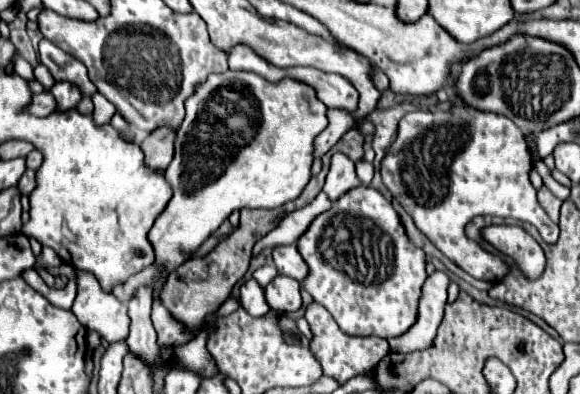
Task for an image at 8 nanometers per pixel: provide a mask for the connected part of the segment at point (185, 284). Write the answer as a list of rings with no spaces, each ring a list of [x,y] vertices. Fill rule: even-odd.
[[[349,129],[321,159],[323,159],[323,169],[317,177],[311,177],[311,181],[305,185],[303,193],[289,201],[287,205],[281,205],[279,209],[241,209],[241,223],[239,227],[227,235],[209,255],[205,257],[191,257],[187,263],[183,263],[177,271],[171,273],[171,277],[167,277],[161,293],[159,293],[159,301],[163,301],[165,309],[177,319],[183,321],[187,325],[187,329],[201,329],[201,325],[205,323],[205,319],[215,313],[229,297],[233,285],[245,275],[245,271],[249,269],[249,259],[253,253],[253,245],[265,237],[273,227],[277,227],[277,223],[291,211],[305,207],[307,203],[311,203],[317,193],[323,189],[323,181],[327,175],[327,167],[329,167],[329,157],[333,153],[345,153],[349,159],[353,161],[361,161],[363,159],[363,135],[357,129]]]

